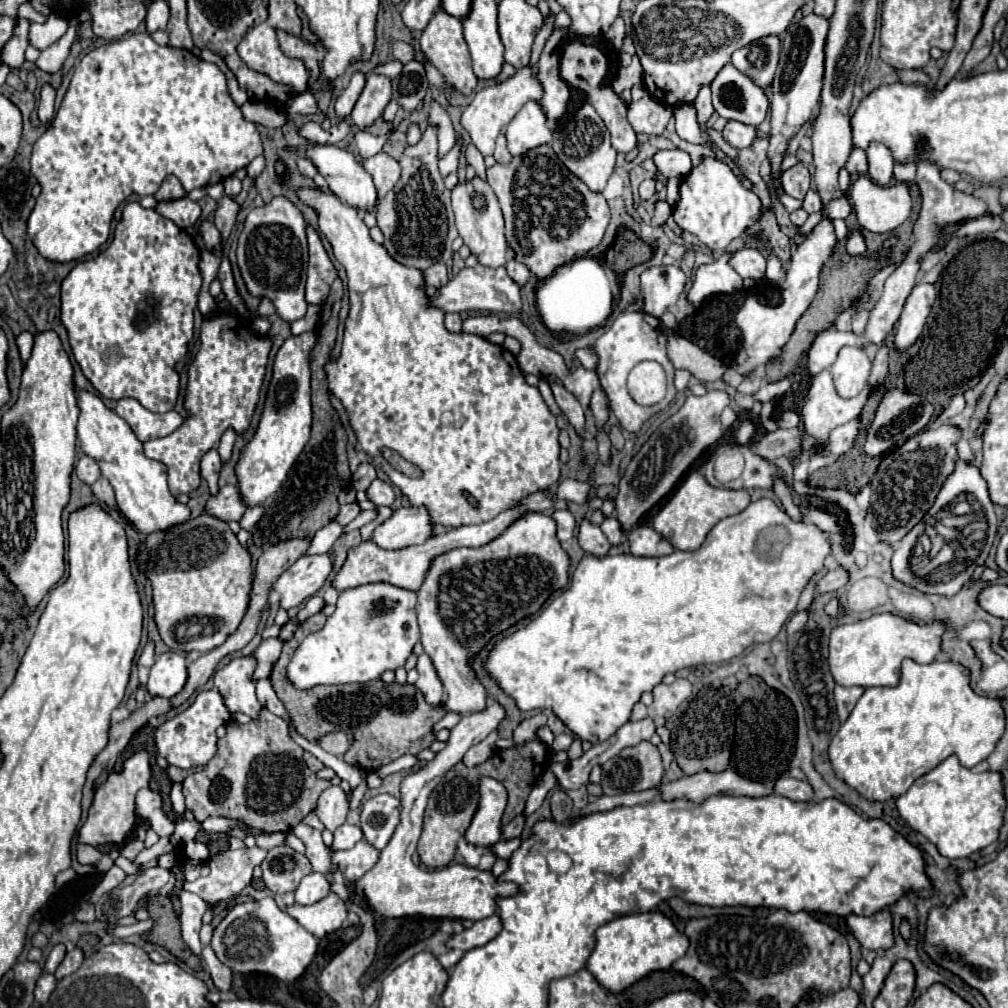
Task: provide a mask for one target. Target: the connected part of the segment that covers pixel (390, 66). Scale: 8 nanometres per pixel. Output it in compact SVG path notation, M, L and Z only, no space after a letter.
M392 60L386 64L379 64L378 66L375 66L373 73L382 74L390 77L391 79L394 79L396 76L399 76L401 74L402 69L403 65L401 62Z

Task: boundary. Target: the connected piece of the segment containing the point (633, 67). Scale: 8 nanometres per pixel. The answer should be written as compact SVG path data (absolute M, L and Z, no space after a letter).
M636 54L632 57L629 70L630 71L619 70L612 81L611 87L617 94L620 94L625 89L631 89L632 86L641 83L643 80L643 68Z

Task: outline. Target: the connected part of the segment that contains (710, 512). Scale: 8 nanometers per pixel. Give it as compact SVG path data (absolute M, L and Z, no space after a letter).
M690 472L680 488L674 492L674 496L664 504L664 508L652 518L650 526L666 536L670 544L676 550L698 550L702 542L706 540L708 532L728 516L734 516L742 512L750 504L750 494L746 490L726 490L726 488L714 488L706 482L706 478L700 472Z

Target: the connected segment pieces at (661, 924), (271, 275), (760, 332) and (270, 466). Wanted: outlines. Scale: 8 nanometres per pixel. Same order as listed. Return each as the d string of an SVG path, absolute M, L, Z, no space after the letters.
M660 912L620 916L594 932L596 944L588 958L588 970L602 988L620 994L652 970L668 970L672 962L682 958L688 948L688 938L678 932L670 918Z
M276 196L270 204L256 206L244 220L244 228L238 238L238 266L244 284L254 298L268 298L282 320L294 322L306 314L304 284L306 284L306 222L302 212L286 198Z
M822 216L822 220L812 228L812 232L808 234L808 238L796 248L796 252L792 254L790 264L786 266L786 282L784 282L784 300L780 306L770 308L770 306L762 306L754 296L746 298L744 306L738 310L736 314L736 326L742 332L742 350L736 358L736 366L734 370L744 374L748 370L758 370L762 366L766 366L766 362L772 356L778 356L782 346L788 342L790 334L794 332L796 322L800 320L800 316L806 312L806 308L812 304L816 290L818 290L818 278L820 278L820 268L824 266L824 262L832 256L834 248L836 248L836 232L832 226L832 220Z
M314 332L290 336L274 358L274 374L268 386L264 410L252 440L240 450L240 458L234 466L238 478L238 492L242 502L252 506L264 506L264 502L278 492L286 480L288 470L296 462L298 454L310 438L312 410L310 410L310 350L316 342Z

